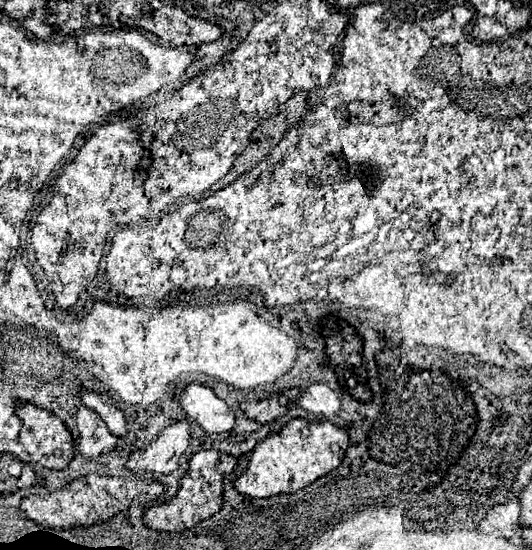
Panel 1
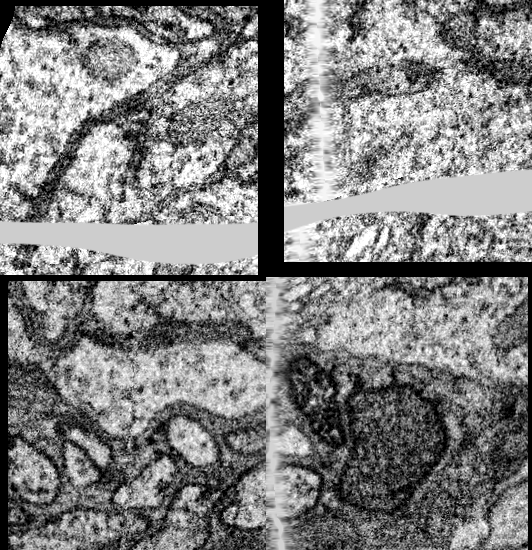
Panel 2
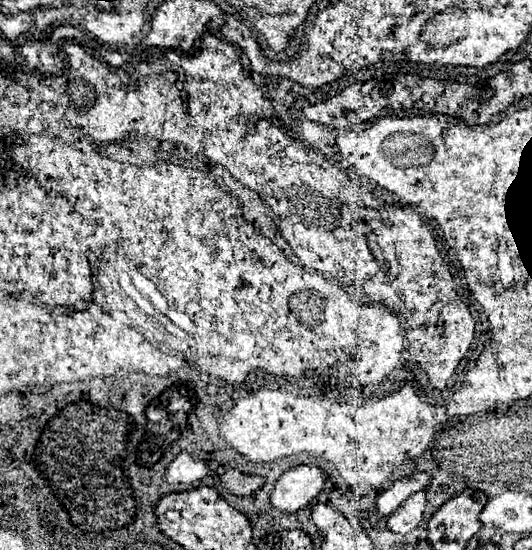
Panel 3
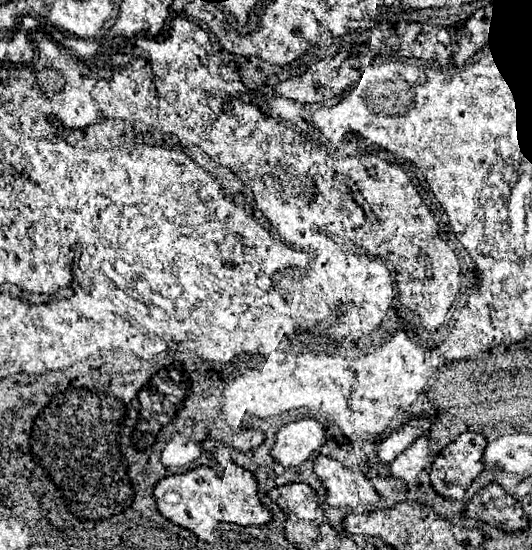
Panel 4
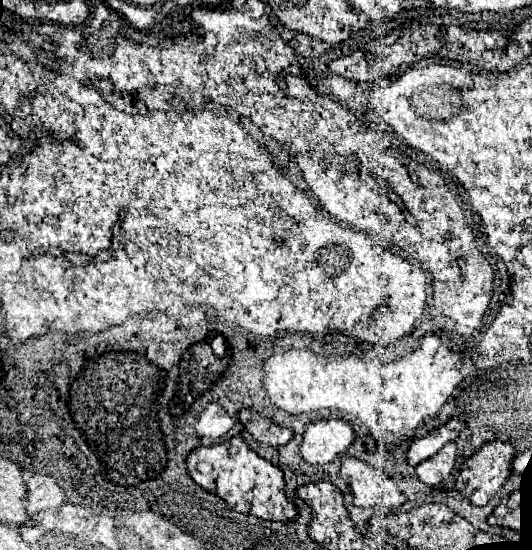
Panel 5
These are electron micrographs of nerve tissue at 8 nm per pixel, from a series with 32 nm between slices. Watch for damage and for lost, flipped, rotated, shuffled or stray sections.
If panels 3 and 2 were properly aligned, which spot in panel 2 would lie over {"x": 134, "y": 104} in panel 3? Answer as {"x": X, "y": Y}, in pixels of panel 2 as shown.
{"x": 408, "y": 30}

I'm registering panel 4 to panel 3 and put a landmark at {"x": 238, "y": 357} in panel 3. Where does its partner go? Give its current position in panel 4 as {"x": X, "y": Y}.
{"x": 223, "y": 338}

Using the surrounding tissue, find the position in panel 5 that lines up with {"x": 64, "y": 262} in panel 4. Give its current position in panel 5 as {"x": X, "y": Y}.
{"x": 107, "y": 227}

